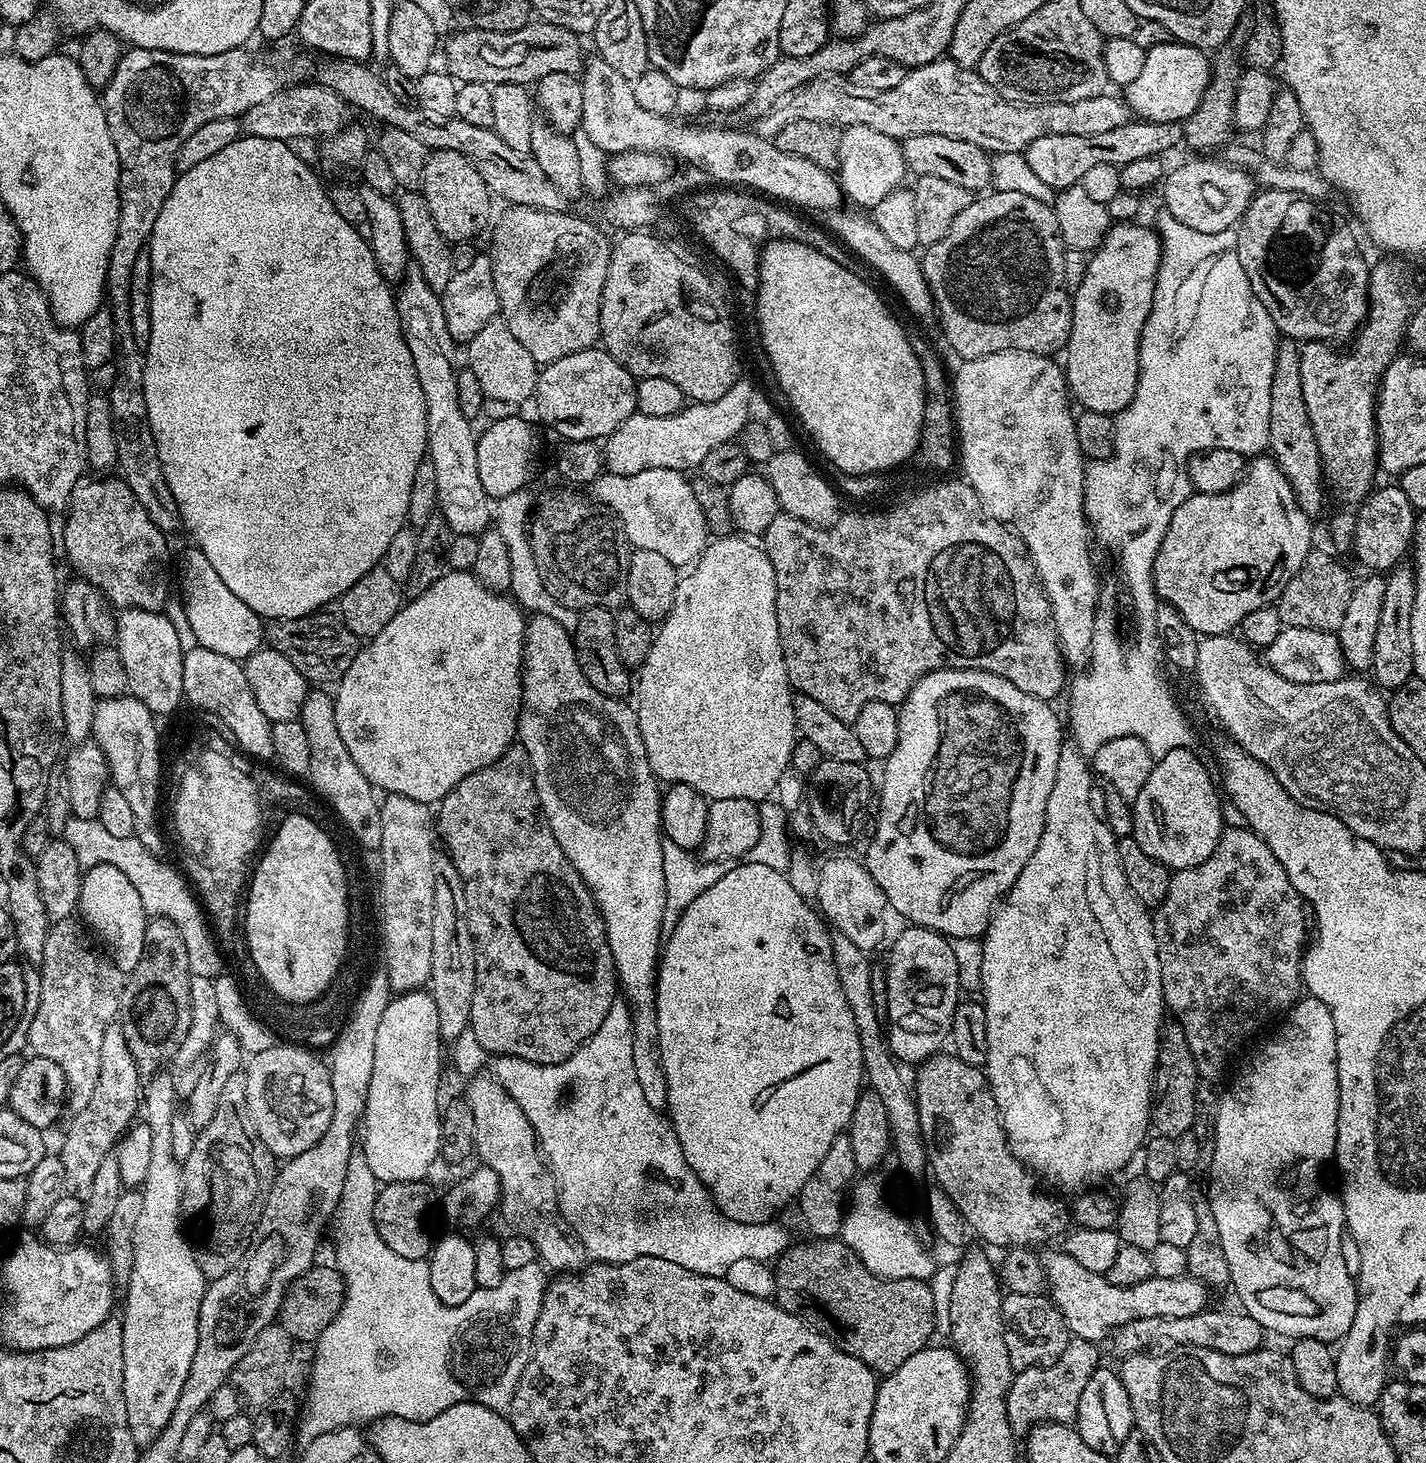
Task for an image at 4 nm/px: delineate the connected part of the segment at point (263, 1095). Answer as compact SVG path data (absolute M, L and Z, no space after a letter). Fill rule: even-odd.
M278 1042L272 1049L252 1054L243 1073L246 1078L246 1106L250 1110L254 1130L273 1157L287 1158L302 1154L310 1150L322 1134L326 1134L326 1126L330 1126L334 1114L334 1090L330 1086L328 1065L320 1061L315 1051Z

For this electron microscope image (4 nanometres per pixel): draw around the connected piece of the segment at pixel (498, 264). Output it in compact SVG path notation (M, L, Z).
M513 204L505 207L505 212L501 214L495 221L492 232L492 252L490 251L490 259L492 262L492 277L494 278L494 290L498 294L498 302L500 303L499 315L502 317L504 325L510 330L510 334L514 334L514 338L518 338L518 342L522 342L522 346L526 346L526 351L530 353L530 358L536 360L537 365L543 366L554 362L563 356L574 354L578 350L586 350L587 348L597 347L600 338L600 303L602 302L602 290L606 286L606 278L608 277L608 267L612 265L612 244L607 240L594 225L588 220L583 220L580 216L571 216L568 210L563 212L547 212L546 210L538 210L537 208L527 208L526 206L518 206Z

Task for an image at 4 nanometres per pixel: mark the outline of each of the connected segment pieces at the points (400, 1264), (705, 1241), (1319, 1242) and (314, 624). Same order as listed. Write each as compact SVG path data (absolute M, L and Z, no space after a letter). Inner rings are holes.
M353 1154L350 1158L350 1166L346 1170L346 1182L342 1186L340 1201L330 1221L330 1236L332 1232L332 1244L336 1247L334 1267L344 1277L344 1301L336 1317L324 1327L322 1334L314 1342L316 1361L312 1364L312 1378L308 1382L308 1397L302 1400L302 1411L298 1416L298 1436L304 1442L318 1438L322 1433L330 1430L347 1428L356 1422L352 1420L371 1422L380 1420L383 1416L397 1416L403 1420L438 1418L438 1414L442 1414L442 1410L450 1410L450 1406L462 1402L481 1404L495 1412L507 1413L514 1398L514 1390L522 1378L522 1370L526 1370L528 1358L532 1355L534 1326L538 1322L538 1314L542 1310L542 1298L546 1287L545 1269L539 1263L533 1262L513 1272L505 1272L502 1282L498 1282L498 1286L477 1288L474 1294L470 1294L470 1298L466 1298L466 1302L462 1302L459 1306L446 1306L442 1302L438 1302L438 1294L434 1294L434 1286L430 1286L430 1270L427 1260L402 1258L402 1254L394 1254L394 1250L390 1250L390 1246L386 1246L386 1242L382 1242L374 1222L374 1202L377 1191L378 1181L373 1171L367 1166L366 1158L363 1154Z
M617 998L610 1006L610 1010L606 1014L606 1019L602 1021L602 1026L598 1026L598 1030L594 1030L594 1034L588 1039L583 1046L576 1051L570 1058L566 1058L561 1064L535 1064L534 1062L526 1062L526 1058L518 1058L517 1056L498 1056L493 1055L491 1075L499 1084L501 1084L514 1102L518 1102L518 1106L522 1106L522 1114L526 1114L526 1118L530 1122L530 1126L536 1132L536 1138L540 1141L540 1151L549 1167L554 1170L557 1185L577 1184L576 1189L564 1188L562 1192L562 1208L565 1213L572 1214L577 1208L580 1212L592 1216L612 1216L617 1212L616 1221L611 1224L610 1221L604 1220L600 1224L600 1228L596 1228L592 1232L592 1244L590 1252L592 1252L597 1261L606 1264L625 1264L639 1256L653 1256L654 1258L666 1258L666 1262L678 1262L678 1266L686 1266L686 1270L694 1270L698 1274L706 1274L707 1277L727 1277L730 1266L734 1262L739 1262L742 1258L754 1258L755 1260L763 1260L765 1262L775 1261L783 1252L787 1252L790 1247L790 1239L788 1240L788 1232L780 1224L775 1224L775 1219L769 1218L762 1223L754 1222L734 1222L734 1218L726 1218L726 1214L722 1214L720 1209L716 1207L716 1202L712 1195L709 1194L708 1188L698 1178L698 1174L694 1174L694 1170L690 1170L690 1166L686 1162L686 1158L682 1154L682 1146L676 1137L676 1131L672 1129L671 1123L654 1106L650 1106L650 1102L646 1102L646 1097L642 1095L642 1089L638 1082L638 1077L634 1075L634 1030L632 1029L632 1010L627 1000ZM569 1084L572 1087L572 1101L565 1108L556 1108L560 1104L560 1091Z
M1304 994L1288 1009L1286 1015L1281 1020L1284 1021L1281 1022L1280 1029L1241 1066L1240 1073L1232 1080L1232 1085L1230 1085L1225 1092L1222 1092L1222 1095L1219 1097L1220 1105L1218 1106L1218 1118L1216 1119L1216 1139L1212 1141L1214 1154L1210 1161L1212 1177L1208 1180L1208 1196L1206 1196L1206 1202L1214 1214L1214 1222L1218 1222L1218 1238L1222 1242L1222 1254L1226 1254L1226 1266L1230 1270L1230 1288L1236 1291L1236 1296L1240 1299L1239 1307L1247 1312L1250 1318L1257 1320L1269 1333L1277 1332L1280 1336L1292 1336L1291 1338L1295 1338L1296 1340L1301 1340L1302 1338L1318 1338L1319 1340L1329 1342L1339 1342L1343 1340L1344 1335L1350 1330L1350 1322L1354 1322L1354 1314L1356 1313L1356 1282L1350 1274L1350 1270L1346 1270L1346 1258L1342 1258L1342 1238L1346 1235L1344 1204L1340 1201L1339 1195L1337 1195L1333 1189L1331 1192L1331 1190L1324 1185L1324 1171L1330 1168L1336 1155L1338 1110L1340 1109L1340 1087L1338 1086L1338 1070L1336 1069L1336 1031L1334 1030L1334 1018L1332 1017L1332 1009L1326 1006L1326 1002L1322 1002L1316 996Z
M321 610L302 618L274 620L266 628L267 647L278 650L278 654L283 654L285 658L290 658L290 662L298 666L300 673L316 686L339 682L346 670L350 670L350 662L354 662L362 647L361 637L355 636L339 615L332 613L331 616L330 613L331 611Z

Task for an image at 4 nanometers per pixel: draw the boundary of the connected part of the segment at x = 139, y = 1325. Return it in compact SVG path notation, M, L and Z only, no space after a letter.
M157 1072L147 1081L142 1092L142 1123L150 1126L154 1143L150 1146L150 1171L142 1185L142 1211L134 1229L134 1270L130 1270L130 1282L122 1296L122 1390L126 1402L126 1422L130 1426L132 1441L137 1446L151 1444L162 1426L170 1422L174 1406L178 1406L178 1394L182 1394L182 1386L186 1386L190 1362L194 1362L194 1350L198 1350L198 1314L206 1287L206 1278L200 1269L201 1261L182 1227L180 1207L184 1170L181 1161L174 1154L172 1137L174 1118L178 1114L175 1104L176 1084L166 1072Z

